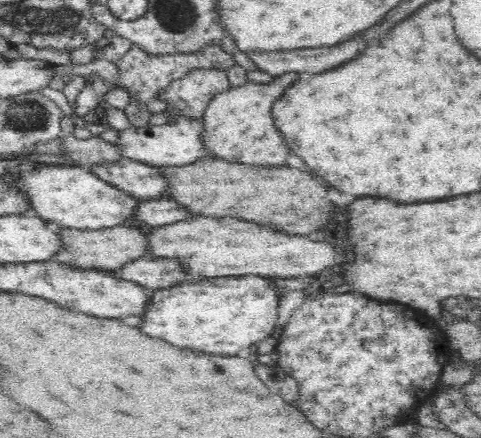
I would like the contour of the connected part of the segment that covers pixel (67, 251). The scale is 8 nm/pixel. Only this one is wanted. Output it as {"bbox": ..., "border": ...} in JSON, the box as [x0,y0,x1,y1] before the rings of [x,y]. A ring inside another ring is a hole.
{"bbox":[49,224,143,275],"border":[[[127,224],[111,226],[101,230],[77,230],[55,227],[59,241],[57,251],[49,256],[49,261],[65,265],[71,269],[97,270],[107,275],[113,268],[119,268],[142,256],[143,241],[142,229]]]}

